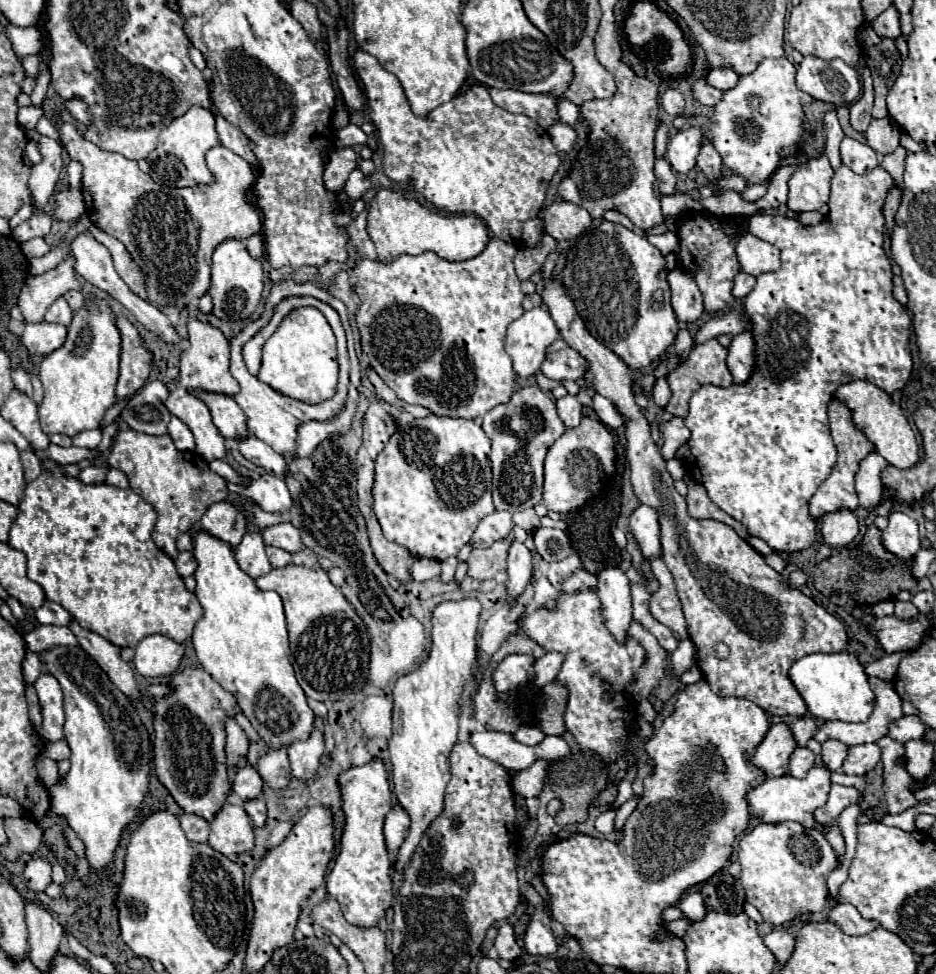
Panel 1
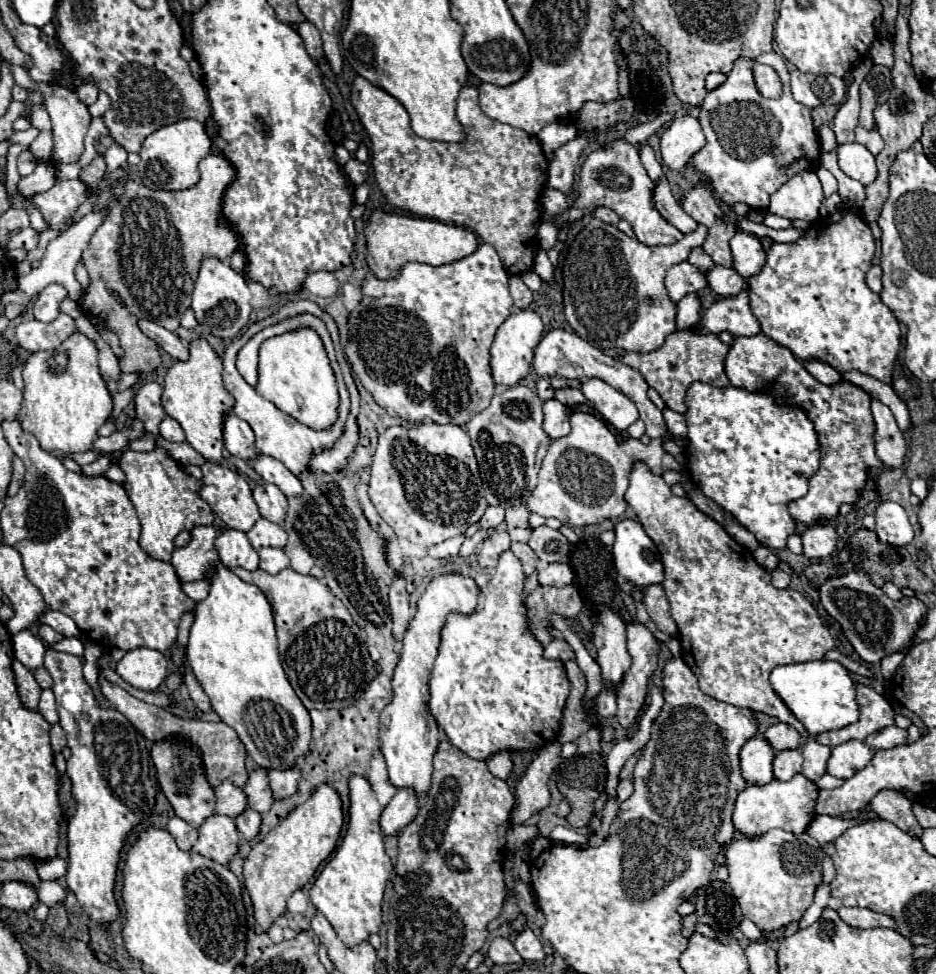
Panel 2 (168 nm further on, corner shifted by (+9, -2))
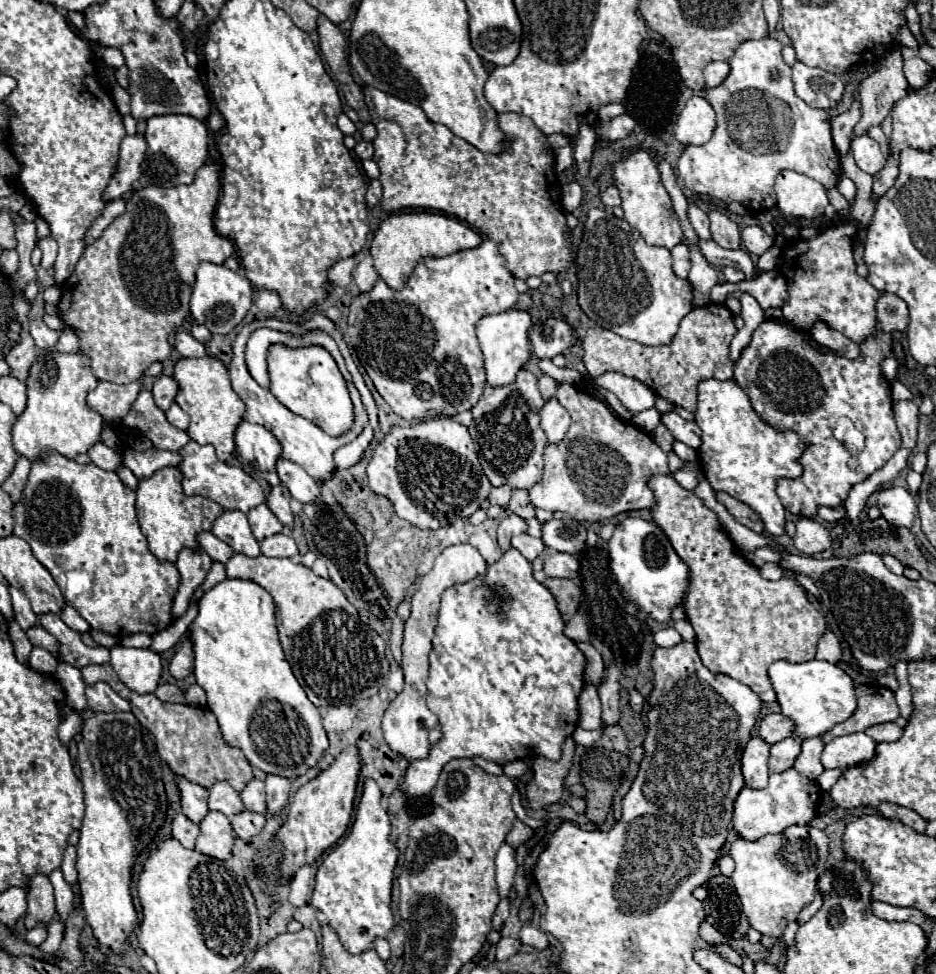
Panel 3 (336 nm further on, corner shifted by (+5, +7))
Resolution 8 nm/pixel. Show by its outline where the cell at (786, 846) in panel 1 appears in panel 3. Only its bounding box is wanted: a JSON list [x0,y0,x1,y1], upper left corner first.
[729,825,829,937]

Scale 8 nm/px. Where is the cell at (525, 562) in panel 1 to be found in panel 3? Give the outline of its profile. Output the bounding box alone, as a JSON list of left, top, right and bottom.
[403,549,585,799]

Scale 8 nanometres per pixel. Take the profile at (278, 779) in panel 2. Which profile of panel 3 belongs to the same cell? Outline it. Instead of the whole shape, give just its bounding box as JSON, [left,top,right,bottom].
[265,775,291,813]

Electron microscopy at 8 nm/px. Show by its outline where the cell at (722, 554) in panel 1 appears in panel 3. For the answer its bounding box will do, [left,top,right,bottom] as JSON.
[647,475,827,703]

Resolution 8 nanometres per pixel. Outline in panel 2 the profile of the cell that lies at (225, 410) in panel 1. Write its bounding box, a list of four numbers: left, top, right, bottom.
[223,412,259,460]

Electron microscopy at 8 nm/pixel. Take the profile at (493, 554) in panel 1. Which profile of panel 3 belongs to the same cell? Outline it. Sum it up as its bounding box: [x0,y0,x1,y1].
[497,515,527,551]

